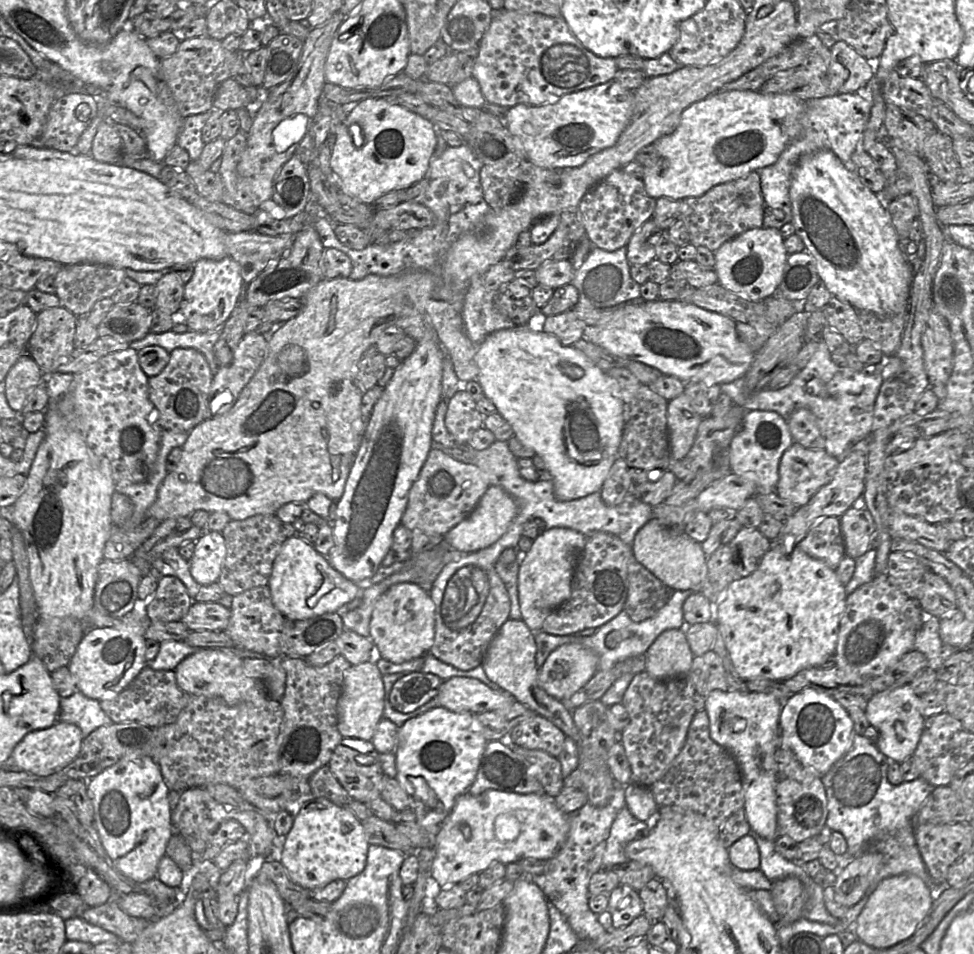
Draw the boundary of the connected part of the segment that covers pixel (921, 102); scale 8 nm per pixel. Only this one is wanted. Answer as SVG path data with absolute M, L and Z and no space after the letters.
M893 70L881 87L886 104L895 104L930 119L933 95L921 78L903 77Z

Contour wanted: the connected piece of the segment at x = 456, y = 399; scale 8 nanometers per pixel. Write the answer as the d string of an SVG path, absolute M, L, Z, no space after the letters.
M463 389L450 399L445 416L445 426L459 446L468 446L473 433L484 427L484 416L478 411L476 402Z

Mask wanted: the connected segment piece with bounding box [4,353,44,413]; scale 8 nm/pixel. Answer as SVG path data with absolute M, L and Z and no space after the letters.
M25 353L8 372L4 381L4 392L9 406L20 413L33 388L44 382L44 375L33 360Z

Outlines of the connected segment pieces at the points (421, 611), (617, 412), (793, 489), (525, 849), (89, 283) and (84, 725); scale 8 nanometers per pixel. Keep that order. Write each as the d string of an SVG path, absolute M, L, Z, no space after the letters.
M400 582L392 585L376 601L370 620L369 638L378 658L403 663L429 652L435 635L435 604L418 584Z
M527 325L489 334L477 346L475 361L479 368L477 381L484 396L510 424L513 436L543 459L556 499L570 501L601 491L617 457L628 406L622 400L617 381L572 345L562 345L554 335L534 331Z
M794 442L782 455L779 463L779 480L775 488L778 496L797 508L805 505L824 485L828 484L839 465L839 459L830 456L824 449L812 450Z
M488 789L479 795L468 791L460 795L442 822L436 835L431 875L441 888L459 882L472 874L479 874L493 862L505 865L525 858L549 860L564 843L569 831L568 815L556 805L555 798L544 794L520 794Z
M93 263L63 265L54 276L55 295L76 317L84 316L98 300L112 298L125 276L124 268Z
M80 691L60 699L58 720L76 725L80 728L84 737L101 726L114 723L101 709L99 700L88 698Z

